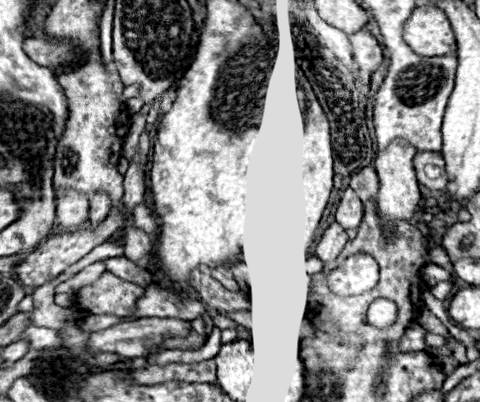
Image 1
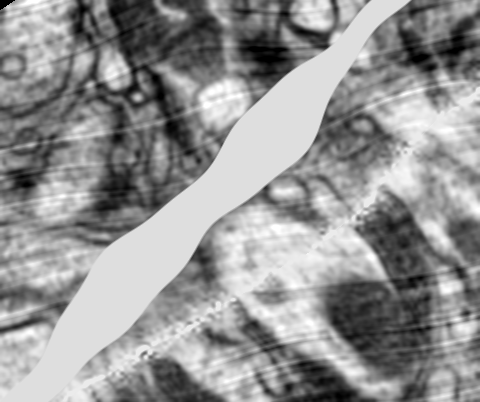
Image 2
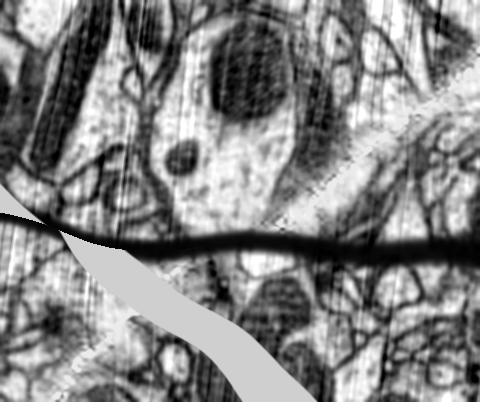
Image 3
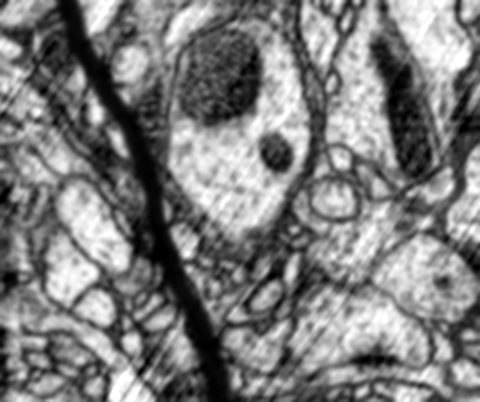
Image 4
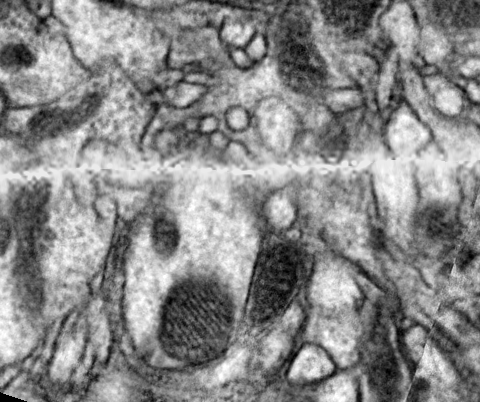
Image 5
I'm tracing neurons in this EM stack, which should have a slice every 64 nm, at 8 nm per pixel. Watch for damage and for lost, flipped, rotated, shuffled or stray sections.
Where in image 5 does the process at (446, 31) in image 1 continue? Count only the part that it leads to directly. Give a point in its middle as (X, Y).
(311, 362)

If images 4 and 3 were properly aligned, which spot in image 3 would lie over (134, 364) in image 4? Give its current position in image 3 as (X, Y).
(357, 348)

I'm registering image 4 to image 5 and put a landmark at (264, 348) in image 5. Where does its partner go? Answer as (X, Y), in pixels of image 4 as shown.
(135, 70)

